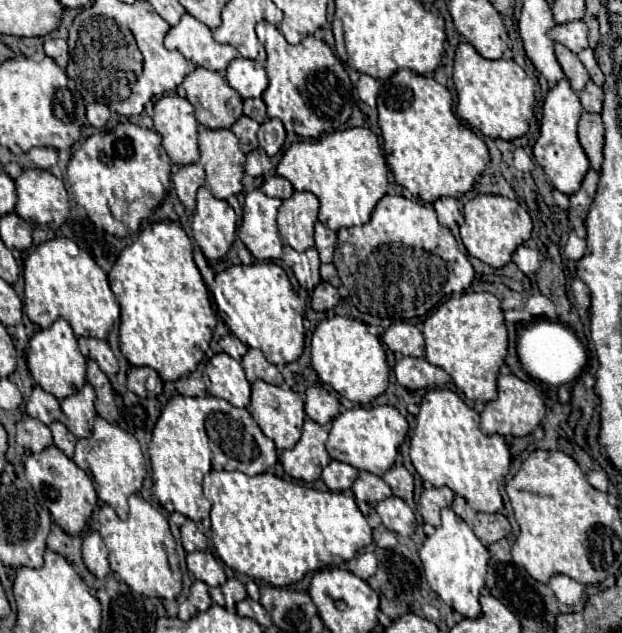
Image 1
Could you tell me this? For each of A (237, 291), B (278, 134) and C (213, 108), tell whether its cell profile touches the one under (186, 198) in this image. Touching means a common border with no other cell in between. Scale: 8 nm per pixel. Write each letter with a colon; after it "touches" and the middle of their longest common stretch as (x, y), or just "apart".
A: apart
B: apart
C: apart

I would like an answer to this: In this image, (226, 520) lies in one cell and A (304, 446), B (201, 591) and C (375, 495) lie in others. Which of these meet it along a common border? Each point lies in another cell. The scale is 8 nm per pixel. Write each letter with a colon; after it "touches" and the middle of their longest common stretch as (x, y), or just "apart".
A: touches (302, 482)
B: apart
C: touches (353, 496)

